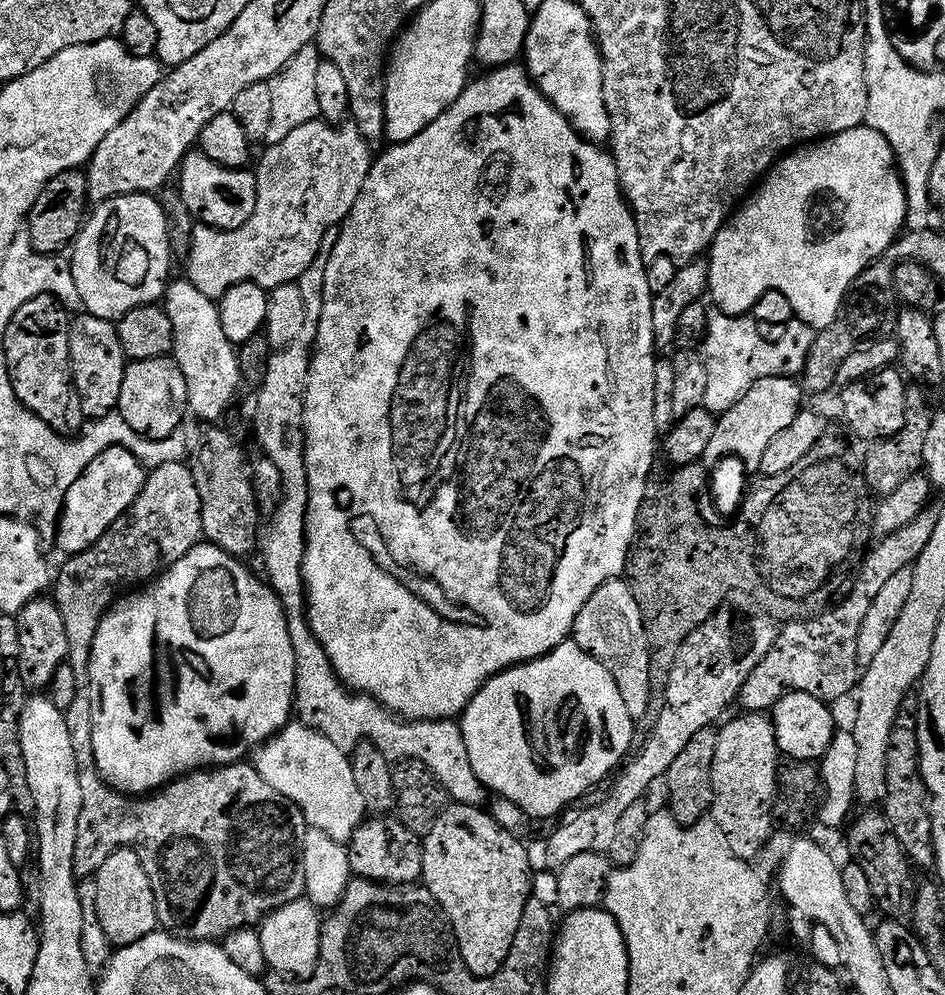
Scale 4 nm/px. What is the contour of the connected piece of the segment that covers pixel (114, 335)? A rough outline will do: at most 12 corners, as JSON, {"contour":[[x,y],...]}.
{"contour":[[77,315],[72,382],[85,421],[113,415],[130,363],[116,324]]}

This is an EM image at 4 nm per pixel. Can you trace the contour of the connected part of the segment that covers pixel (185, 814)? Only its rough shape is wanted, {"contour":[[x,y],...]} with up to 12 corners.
{"contour":[[80,691],[77,877],[142,862],[169,936],[220,942],[305,895],[302,810],[255,766],[155,794],[96,769]]}

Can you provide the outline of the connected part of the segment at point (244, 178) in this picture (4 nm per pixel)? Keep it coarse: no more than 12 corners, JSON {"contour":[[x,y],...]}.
{"contour":[[199,150],[178,187],[190,214],[220,232],[250,222],[256,173],[223,168]]}

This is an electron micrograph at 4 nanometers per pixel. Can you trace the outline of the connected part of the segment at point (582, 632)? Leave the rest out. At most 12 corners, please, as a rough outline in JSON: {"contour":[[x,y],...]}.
{"contour":[[627,579],[582,606],[572,636],[634,722],[652,701],[652,652]]}

